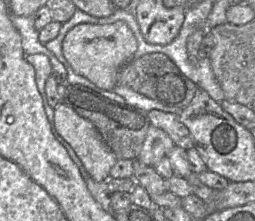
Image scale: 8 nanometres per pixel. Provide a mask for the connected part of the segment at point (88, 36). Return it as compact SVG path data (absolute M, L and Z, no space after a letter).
M123 21L107 25L78 24L66 34L62 42L63 55L74 72L106 91L113 91L119 70L133 59L136 50L136 38Z

